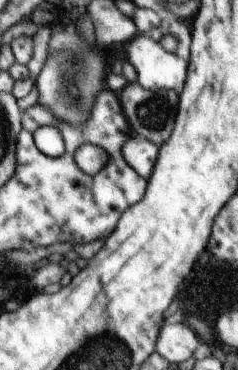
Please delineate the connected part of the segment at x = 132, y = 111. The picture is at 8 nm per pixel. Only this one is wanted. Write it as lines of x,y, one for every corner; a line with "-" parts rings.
135,81
117,95
133,134
156,146
162,146
170,138
178,110
178,94
174,90
153,92

